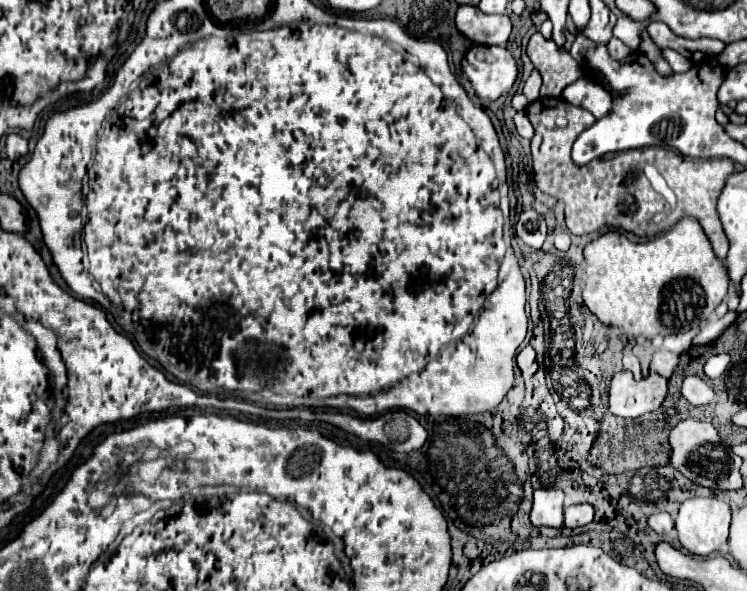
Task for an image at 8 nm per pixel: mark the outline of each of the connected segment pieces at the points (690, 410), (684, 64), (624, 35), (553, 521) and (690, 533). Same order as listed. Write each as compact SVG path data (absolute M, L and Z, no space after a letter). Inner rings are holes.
M674 372L674 376L670 378L670 394L664 402L664 406L656 412L648 412L640 418L634 418L634 420L624 420L624 418L618 418L618 416L612 416L612 414L606 414L600 422L600 432L590 448L590 456L588 456L588 462L592 466L598 466L602 468L606 474L622 474L626 470L634 472L634 470L640 470L644 466L666 466L668 464L668 458L670 458L670 444L668 444L668 432L670 428L684 420L684 418L698 418L698 420L704 420L708 416L708 408L698 408L698 406L692 406L684 400L684 396L680 394L680 376ZM668 408L676 408L674 414L666 414Z
M669 48L661 50L662 56L664 56L664 58L667 60L674 72L683 73L692 68L692 62L690 62L690 60L688 60L687 58L684 58L681 54L678 54L678 52Z
M618 20L614 24L612 34L622 40L630 50L636 50L640 44L640 28L644 28L648 22L632 22L632 20Z
M558 488L534 490L534 504L530 510L530 522L534 526L562 526L562 500L564 492Z
M718 498L682 502L676 530L682 548L694 556L710 556L728 540L730 506Z

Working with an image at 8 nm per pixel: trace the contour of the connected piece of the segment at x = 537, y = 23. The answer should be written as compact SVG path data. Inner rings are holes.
M532 10L530 18L536 32L532 34L532 38L528 42L526 54L532 60L534 68L542 74L540 96L542 98L544 96L558 98L566 84L570 84L572 80L582 76L582 70L580 70L578 62L568 52L560 52L554 42L548 42L542 38L540 27L548 19L548 15L542 10Z

